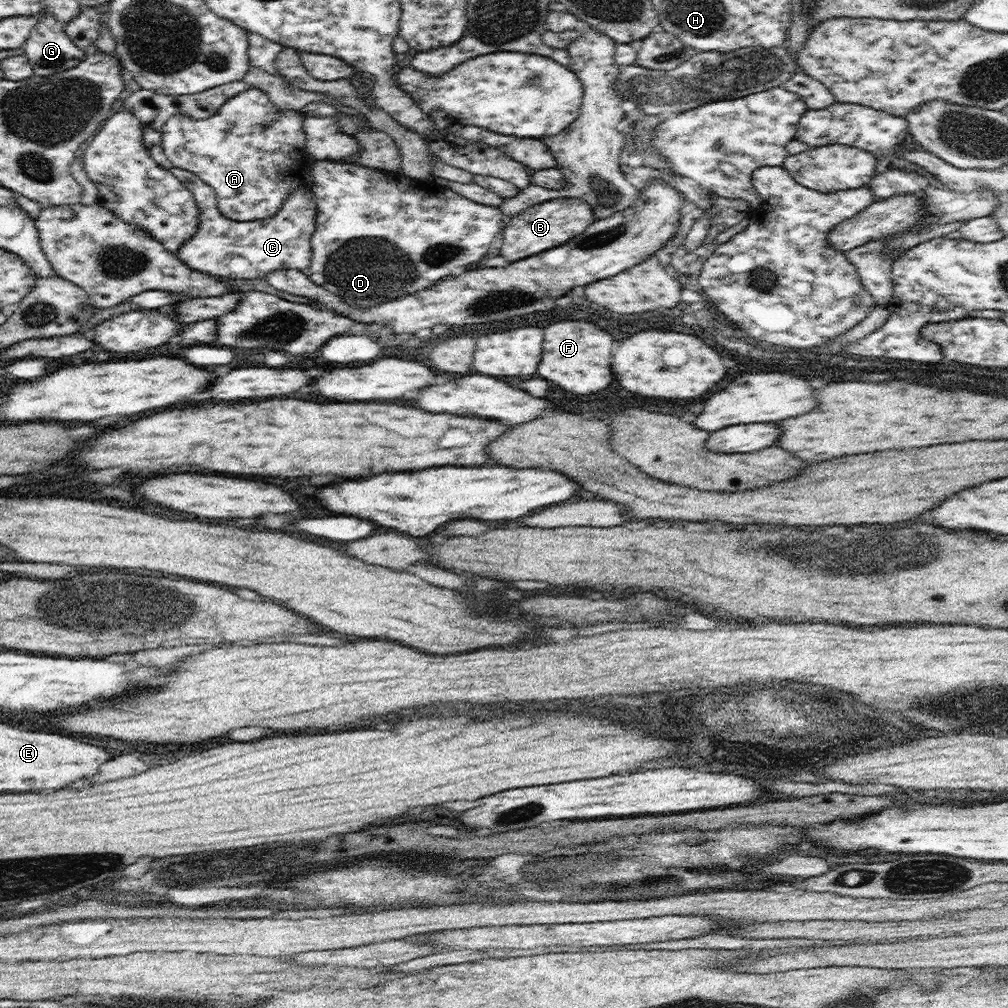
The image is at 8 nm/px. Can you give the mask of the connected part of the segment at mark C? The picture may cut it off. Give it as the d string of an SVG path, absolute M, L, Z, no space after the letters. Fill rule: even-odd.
M172 167L172 174L192 192L200 208L200 223L176 256L192 270L214 276L238 279L265 278L274 270L288 268L306 271L312 258L311 239L316 230L316 203L304 187L294 189L272 217L237 221L224 216L216 204L217 194L197 174Z

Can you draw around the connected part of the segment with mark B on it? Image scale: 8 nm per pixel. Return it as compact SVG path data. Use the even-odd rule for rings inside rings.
M566 197L536 204L507 218L502 228L502 245L499 254L510 262L528 258L548 248L560 246L574 236L579 236L595 220L596 216L590 204L578 198Z

